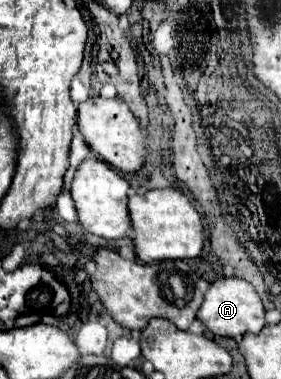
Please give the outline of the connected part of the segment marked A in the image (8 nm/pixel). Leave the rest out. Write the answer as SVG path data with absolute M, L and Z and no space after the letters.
M219 278L205 294L205 302L197 312L197 318L215 334L227 338L239 338L245 332L261 332L265 326L265 308L251 284L241 278Z

